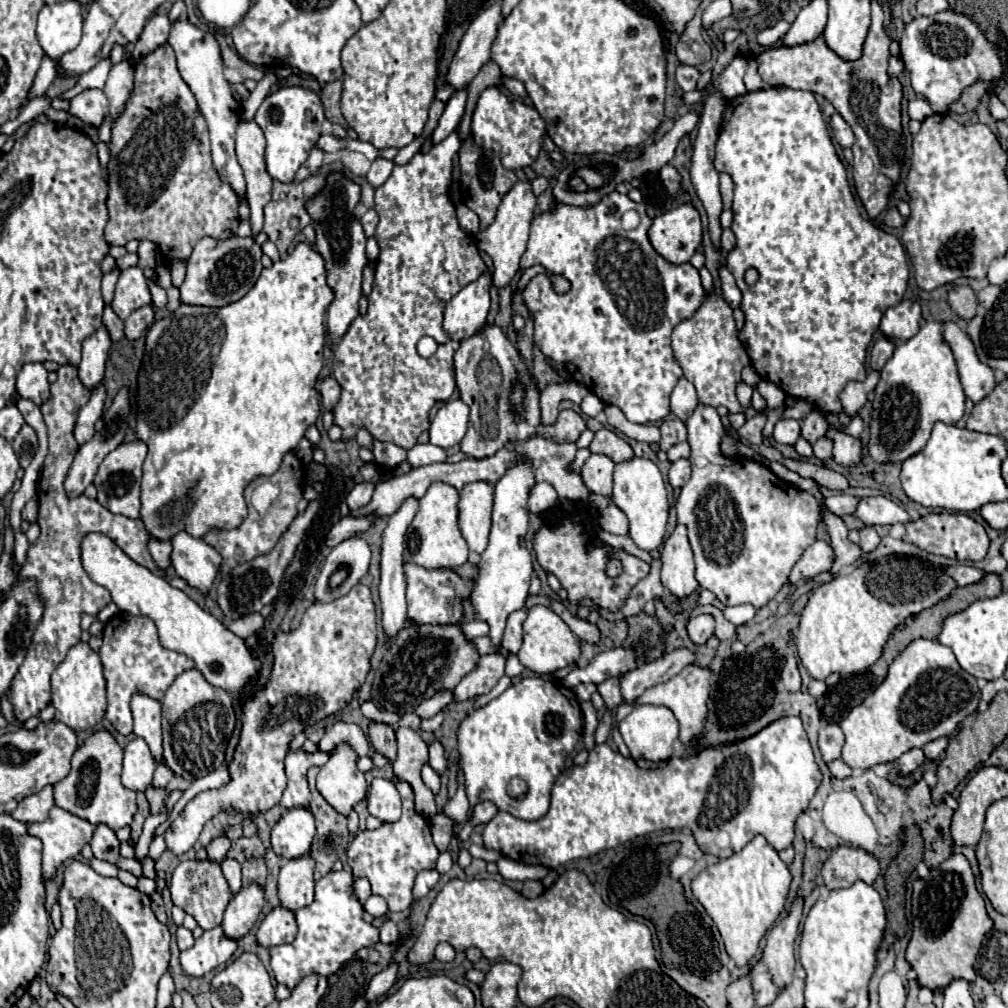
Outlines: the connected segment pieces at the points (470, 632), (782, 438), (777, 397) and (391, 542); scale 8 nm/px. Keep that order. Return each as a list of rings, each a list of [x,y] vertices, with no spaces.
[[[472,620],[472,622],[462,622],[460,630],[464,630],[466,638],[478,638],[478,636],[486,636],[488,634],[488,624],[480,622],[480,620]]]
[[[780,418],[774,426],[772,436],[780,444],[794,444],[800,438],[800,422],[792,418]]]
[[[762,380],[758,384],[758,392],[762,394],[762,398],[768,402],[770,408],[776,408],[776,406],[782,406],[784,400],[786,400],[786,394],[784,390],[780,390],[774,382],[768,382],[768,380]]]
[[[406,498],[402,502],[402,506],[390,516],[388,526],[384,528],[382,534],[382,582],[380,582],[380,600],[382,600],[382,626],[386,630],[388,638],[394,638],[406,622],[406,578],[404,578],[404,558],[402,558],[402,550],[404,550],[404,534],[412,522],[412,518],[416,516],[418,510],[418,498]]]

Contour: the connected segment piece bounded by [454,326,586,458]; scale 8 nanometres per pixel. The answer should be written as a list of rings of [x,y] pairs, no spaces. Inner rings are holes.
[[[484,326],[472,338],[460,342],[460,348],[454,356],[454,368],[456,368],[456,384],[460,390],[460,398],[470,406],[472,430],[468,430],[460,442],[460,450],[468,458],[486,458],[496,454],[496,450],[504,448],[510,442],[518,444],[534,436],[544,436],[546,440],[558,444],[576,442],[578,436],[586,430],[584,420],[574,410],[562,410],[558,414],[558,420],[550,426],[540,424],[540,402],[538,402],[540,390],[526,362],[520,358],[516,346],[508,340],[508,336],[498,326]],[[516,380],[520,380],[528,390],[528,404],[524,404],[524,414],[514,412],[510,404],[512,386]]]

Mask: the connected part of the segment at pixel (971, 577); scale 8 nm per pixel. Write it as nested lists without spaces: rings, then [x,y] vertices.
[[[948,566],[948,568],[944,568],[956,582],[958,582],[958,586],[970,586],[970,584],[976,584],[976,582],[980,582],[980,578],[984,578],[984,570],[980,570],[980,568],[974,568],[974,566]]]

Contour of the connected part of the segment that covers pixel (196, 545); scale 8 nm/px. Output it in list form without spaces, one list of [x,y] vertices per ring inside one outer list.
[[[178,532],[172,538],[172,546],[172,566],[176,574],[206,594],[220,570],[222,556],[204,540],[186,532]]]

